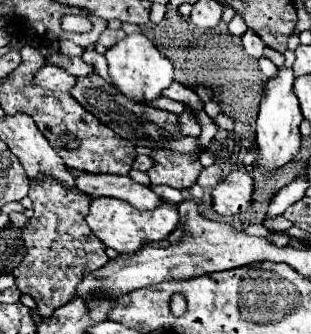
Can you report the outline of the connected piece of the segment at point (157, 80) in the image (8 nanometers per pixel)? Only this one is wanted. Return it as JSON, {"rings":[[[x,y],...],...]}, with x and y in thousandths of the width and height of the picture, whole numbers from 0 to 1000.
{"rings":[[[412,102],[399,120],[373,126],[360,144],[347,144],[341,180],[367,257],[424,299],[495,299],[559,240],[553,186],[463,102]]]}

